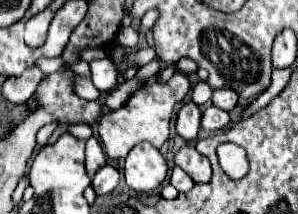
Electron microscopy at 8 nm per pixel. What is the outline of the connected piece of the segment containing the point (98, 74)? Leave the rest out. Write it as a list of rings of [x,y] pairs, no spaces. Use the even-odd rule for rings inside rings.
[[[109,57],[105,59],[94,60],[89,63],[91,67],[91,77],[93,77],[93,83],[99,91],[107,93],[111,89],[117,87],[117,81],[119,81],[119,71],[117,67],[113,65],[113,61]]]

